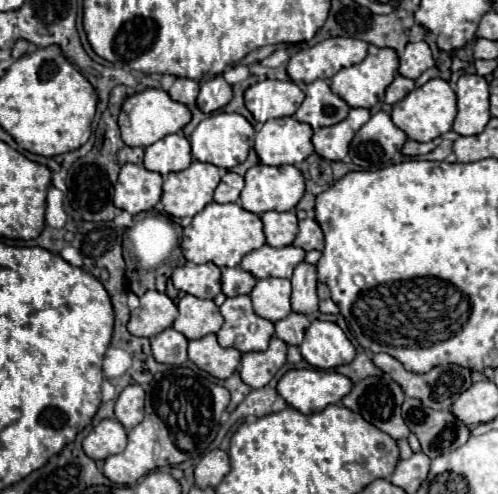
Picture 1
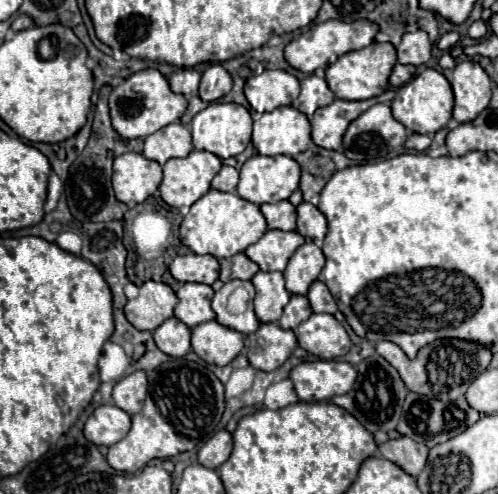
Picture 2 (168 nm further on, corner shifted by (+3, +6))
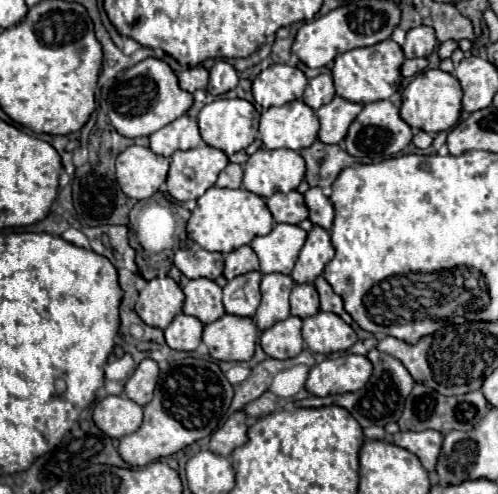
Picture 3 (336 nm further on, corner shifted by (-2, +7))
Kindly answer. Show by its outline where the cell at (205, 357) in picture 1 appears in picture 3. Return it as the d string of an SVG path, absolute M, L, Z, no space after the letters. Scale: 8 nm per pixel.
M225 314L211 322L203 330L203 342L215 360L235 360L245 362L255 354L255 344L259 340L257 326L253 318Z

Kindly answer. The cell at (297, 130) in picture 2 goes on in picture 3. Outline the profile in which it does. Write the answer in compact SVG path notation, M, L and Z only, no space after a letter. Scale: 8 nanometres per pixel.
M293 100L261 114L259 138L269 150L307 148L317 140L317 132L317 116L303 100Z

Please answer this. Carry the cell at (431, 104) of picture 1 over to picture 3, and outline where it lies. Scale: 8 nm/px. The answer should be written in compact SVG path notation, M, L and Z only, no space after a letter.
M423 70L403 90L401 118L411 128L419 128L419 130L425 130L429 134L451 130L461 116L461 96L463 96L461 84L453 74L447 74L443 70Z

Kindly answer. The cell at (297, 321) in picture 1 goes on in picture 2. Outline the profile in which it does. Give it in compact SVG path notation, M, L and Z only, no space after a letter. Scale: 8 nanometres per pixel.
M292 295L290 297L290 303L284 307L284 315L280 317L278 325L282 329L290 329L294 331L302 321L306 321L308 317L312 315L312 309L310 309L310 303L306 297L302 295Z

